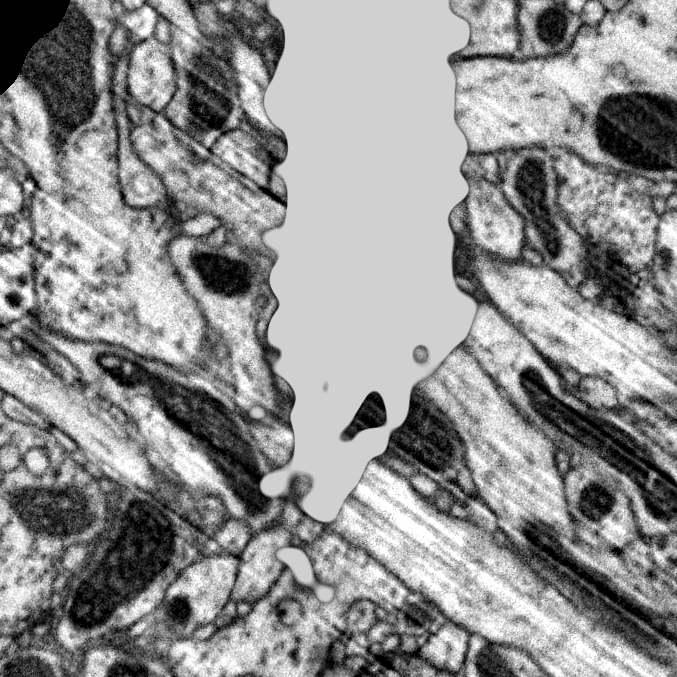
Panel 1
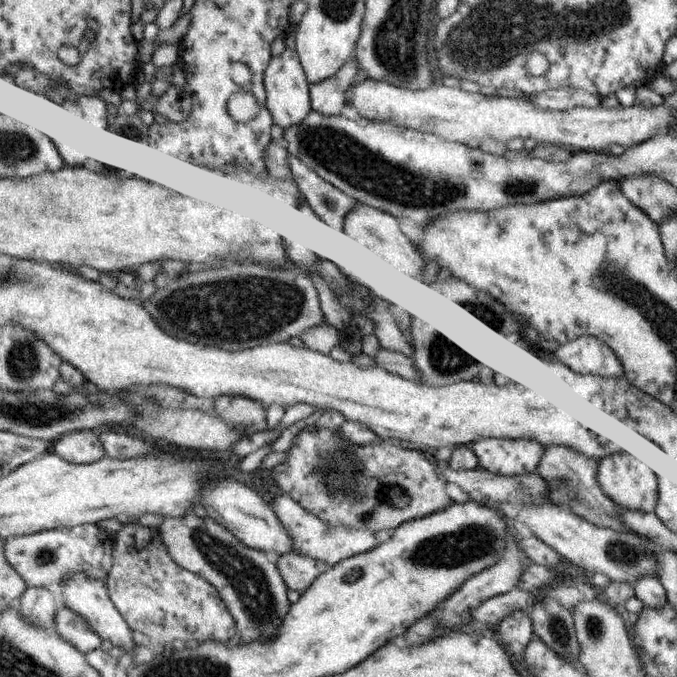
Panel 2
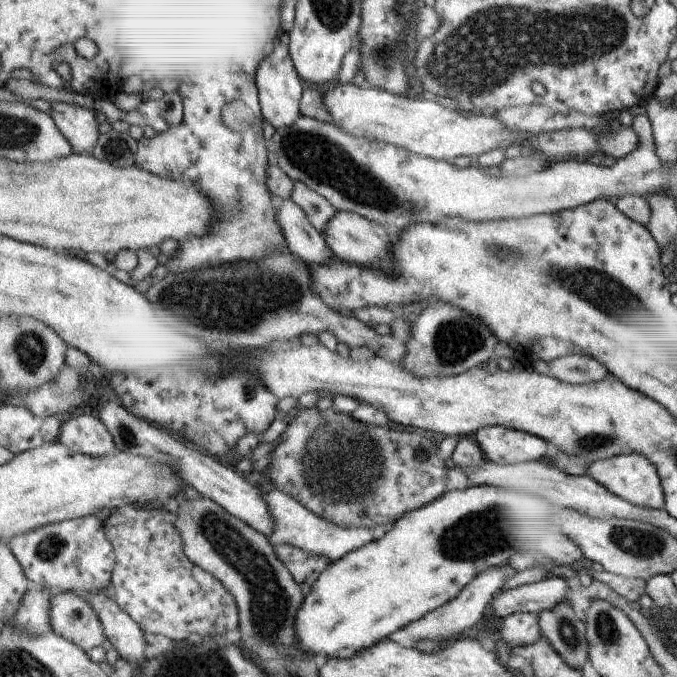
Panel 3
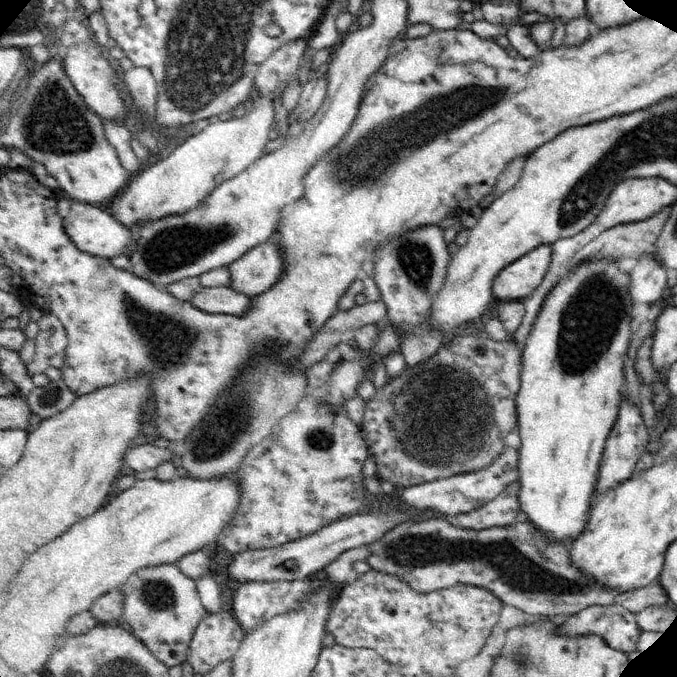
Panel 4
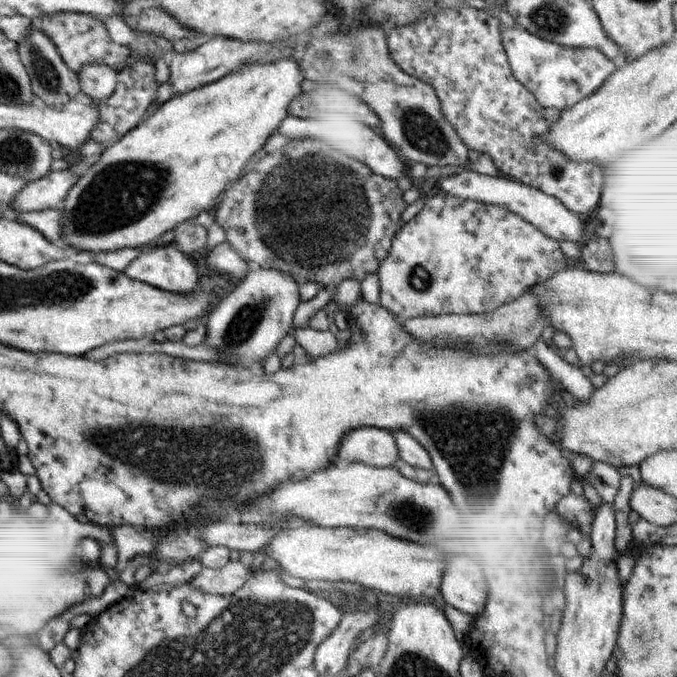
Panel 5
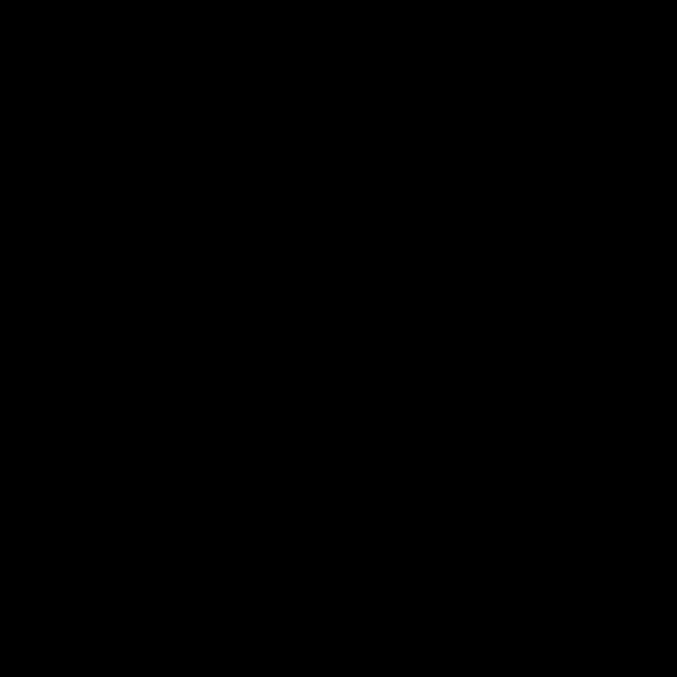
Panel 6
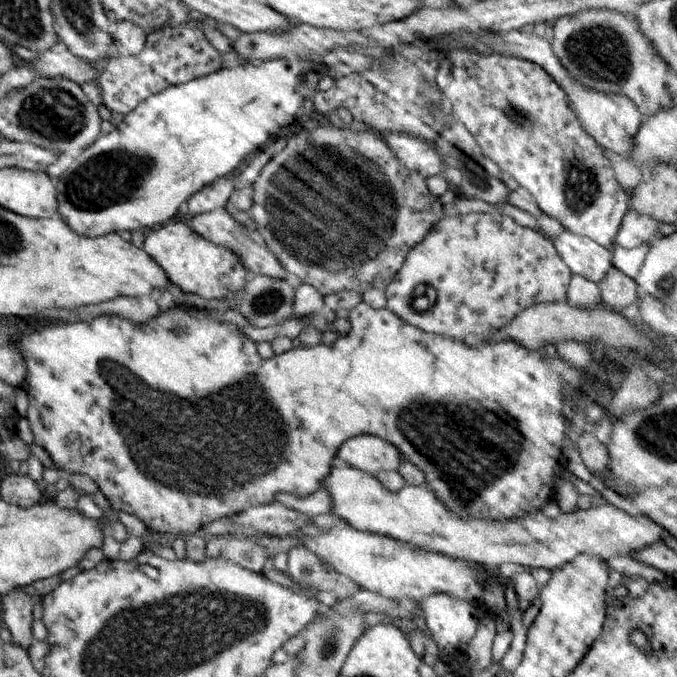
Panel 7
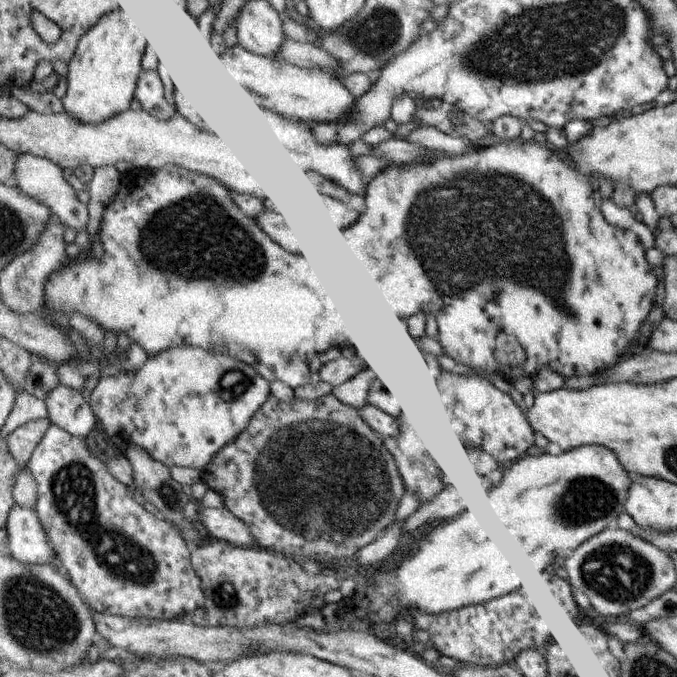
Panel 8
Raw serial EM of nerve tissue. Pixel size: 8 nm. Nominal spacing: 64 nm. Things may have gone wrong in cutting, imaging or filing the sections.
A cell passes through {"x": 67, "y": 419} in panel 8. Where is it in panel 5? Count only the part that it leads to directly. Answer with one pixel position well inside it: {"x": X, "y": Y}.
{"x": 546, "y": 215}

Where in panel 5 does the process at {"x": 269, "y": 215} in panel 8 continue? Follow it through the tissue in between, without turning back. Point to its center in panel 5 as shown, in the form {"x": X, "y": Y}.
{"x": 374, "y": 447}

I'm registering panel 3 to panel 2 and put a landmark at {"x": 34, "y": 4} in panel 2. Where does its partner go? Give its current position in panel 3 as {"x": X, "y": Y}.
{"x": 28, "y": 16}

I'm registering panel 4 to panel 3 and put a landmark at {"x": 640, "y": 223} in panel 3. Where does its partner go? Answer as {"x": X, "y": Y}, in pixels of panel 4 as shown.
{"x": 434, "y": 30}

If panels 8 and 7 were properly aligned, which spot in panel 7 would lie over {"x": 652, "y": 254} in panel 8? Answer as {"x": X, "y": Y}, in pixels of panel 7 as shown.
{"x": 36, "y": 438}

